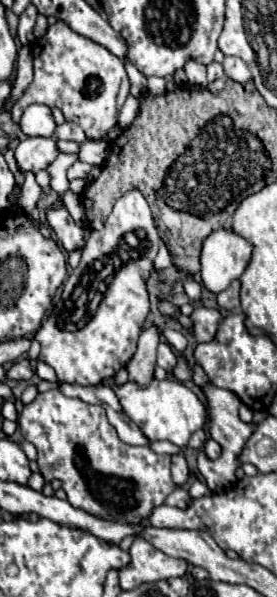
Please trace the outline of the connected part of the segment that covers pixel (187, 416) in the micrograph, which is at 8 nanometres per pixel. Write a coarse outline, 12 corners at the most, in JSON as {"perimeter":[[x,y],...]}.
{"perimeter":[[181,381],[115,385],[123,411],[147,439],[185,449],[207,421]]}

